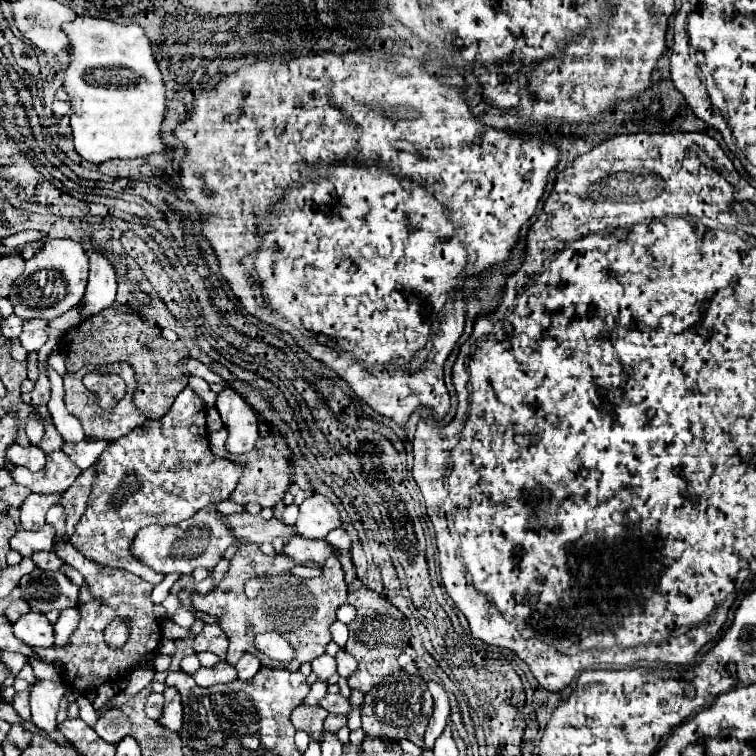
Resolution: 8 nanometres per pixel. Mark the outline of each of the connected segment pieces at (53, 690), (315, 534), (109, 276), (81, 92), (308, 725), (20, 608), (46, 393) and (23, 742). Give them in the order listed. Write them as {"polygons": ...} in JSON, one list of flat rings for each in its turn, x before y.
{"polygons":[[[36,680,30,688,30,710,32,722,42,730,58,730,56,728,56,712,58,704,66,692,66,684,62,680]],[[312,494,300,504,300,514,294,524,296,532,304,538,326,538,330,530,342,524,336,506,322,494]],[[98,252,90,254,90,276,86,294,80,302,80,316,88,320,110,308,116,298,116,274,112,264]],[[78,16,62,28,70,40,70,64,64,68,64,90,70,98,70,128,76,152,94,164,112,158,138,158,166,150,160,142,160,122,166,114,166,88,148,36,138,24,116,24,104,18]],[[298,706,292,712,294,728,304,730,314,742,320,742,324,718,326,718,326,712,320,706]],[[20,598,20,600,14,600,14,602,6,608,4,614,6,614,6,618,14,624,20,616,24,616,24,614,28,614,28,612,30,612,30,606]],[[38,364,38,368,40,368,40,378,38,378,34,390,32,390,30,394,24,394,22,400,24,400,26,404,46,406,48,400,50,400,50,382,48,382,48,378,46,378,46,374,44,374,44,366]],[[14,724,12,728,10,728,10,734,8,734,14,742,16,742,16,746,20,748,20,750,24,750,30,742,32,742,32,734,28,732,28,730,24,730,22,726,18,726,18,724]]]}

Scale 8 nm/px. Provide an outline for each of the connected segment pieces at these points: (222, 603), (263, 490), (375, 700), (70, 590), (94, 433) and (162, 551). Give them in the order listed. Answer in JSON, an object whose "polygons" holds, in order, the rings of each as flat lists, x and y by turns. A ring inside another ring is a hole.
{"polygons":[[[256,544,238,546,236,554,230,560,230,568,224,574,218,588,208,596,192,596,194,606,202,612,216,616,220,626,228,634,228,664,236,664,246,652,258,656,254,648,254,636,258,632,278,632,290,642,296,650,296,658,286,664,286,670,298,672,304,662,312,662,316,656,324,654,326,644,332,640,330,624,336,620,336,610,340,604,346,604,346,580,344,568,338,558,328,558,324,562,324,574,312,580,294,576,290,570,296,566,294,560,286,556,266,556],[250,578,264,578,264,588,256,598,244,594,244,584]],[[222,428,220,432,214,432,210,434,210,450,220,456,220,458,228,458,232,462,244,462,246,470,242,472,234,492,230,494,230,500,236,502,236,504,248,504,248,502,256,502,260,504,262,508,272,508,276,506,284,492,290,488,290,476,292,476,292,470,290,470,290,450,286,446,286,440,276,434,276,432,270,432,266,438,260,436,260,440,256,442,256,448,244,456,230,456,230,452,224,448,224,442,228,438,228,432,226,428]],[[406,672,392,674,392,676,386,676,380,684,376,684,376,688,364,694,362,706,360,706,362,730,370,736,388,738,394,742,410,740,422,748,422,738,428,726,428,720,432,716,432,708,434,708,434,700,424,678,416,674,406,674]],[[36,568,20,580,20,590,22,598,36,612,74,608,80,596,80,588,60,570,44,572]],[[112,362,112,364,106,364,106,366,98,366,98,370,100,372,114,372,118,376,122,376,124,382,126,382,126,396,112,410,102,410,98,406,94,394,90,394,82,384,82,376,88,372,88,368,82,368,76,374,66,374,64,376,64,404,66,404,68,412,82,422,86,440,108,440,108,442,112,442,112,440,118,440,120,436,128,434,132,428,136,428,136,424,144,424,146,416,142,416,142,412,136,412,136,406,132,404,132,392,136,388,136,380,134,380,136,376,134,376,132,368,126,362]],[[212,506,202,508,196,516,190,520,180,522,180,526,146,526,140,528,136,538,132,540,130,552,136,560,142,564,148,564,154,572,160,574,170,574,170,572,180,572,180,574,190,574,194,568,202,566,212,570,216,562,220,560,222,552,232,546,236,540,232,540,232,532,220,524,220,516]]]}

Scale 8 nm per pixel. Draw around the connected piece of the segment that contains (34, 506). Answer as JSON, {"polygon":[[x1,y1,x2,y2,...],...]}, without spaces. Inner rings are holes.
{"polygon":[[30,494,20,506,20,526,24,530,40,530,44,526,46,512,52,504,58,504,60,496,36,496]]}

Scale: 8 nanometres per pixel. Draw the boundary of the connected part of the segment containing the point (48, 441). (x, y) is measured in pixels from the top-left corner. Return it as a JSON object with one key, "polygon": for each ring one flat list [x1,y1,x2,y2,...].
{"polygon":[[50,422,50,424,46,424,44,426,44,436,42,436,42,442,38,444,46,454,50,454,50,452,56,452,56,450,62,450,62,446,64,446,64,440,62,440,62,436,60,436,60,432,54,428,54,424]]}

